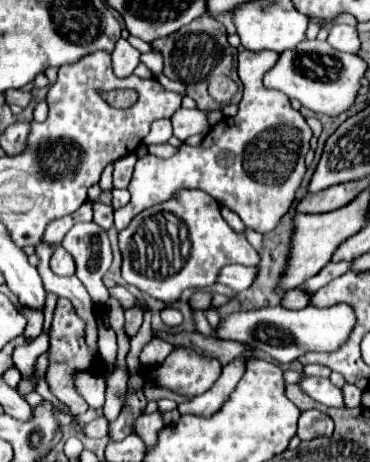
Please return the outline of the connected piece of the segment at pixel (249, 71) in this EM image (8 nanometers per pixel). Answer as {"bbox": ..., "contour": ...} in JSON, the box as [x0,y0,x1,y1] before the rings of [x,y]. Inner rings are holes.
{"bbox":[114,51,312,233],"contour":[[[242,51],[238,55],[238,77],[244,85],[244,95],[242,95],[242,101],[238,103],[238,115],[216,123],[208,131],[208,135],[202,139],[200,145],[192,147],[192,145],[184,143],[178,149],[178,153],[172,155],[170,159],[158,159],[154,155],[146,155],[146,157],[140,157],[136,161],[132,181],[128,185],[132,199],[126,207],[122,207],[120,211],[114,211],[114,225],[118,231],[122,231],[134,215],[142,213],[144,209],[148,209],[152,205],[164,203],[170,197],[174,197],[178,193],[178,189],[206,191],[220,205],[232,209],[244,221],[246,227],[250,227],[258,233],[272,231],[280,223],[280,219],[290,211],[292,201],[296,197],[296,191],[304,179],[304,173],[306,173],[304,159],[306,159],[306,153],[310,149],[312,131],[310,131],[306,119],[300,115],[300,111],[292,109],[290,99],[284,93],[270,91],[262,85],[264,73],[268,69],[272,69],[276,61],[278,61],[278,53],[274,53],[274,51]]]}

